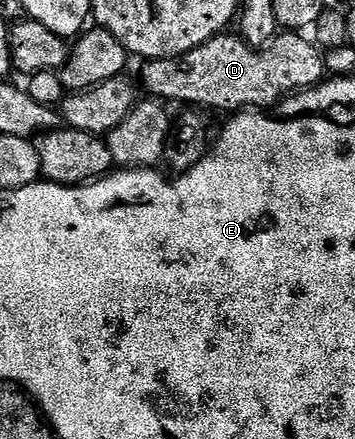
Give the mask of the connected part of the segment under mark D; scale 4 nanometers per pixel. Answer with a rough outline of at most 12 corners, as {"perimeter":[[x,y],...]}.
{"perimeter":[[213,36],[145,61],[141,87],[225,114],[273,109],[327,75],[313,39]]}

